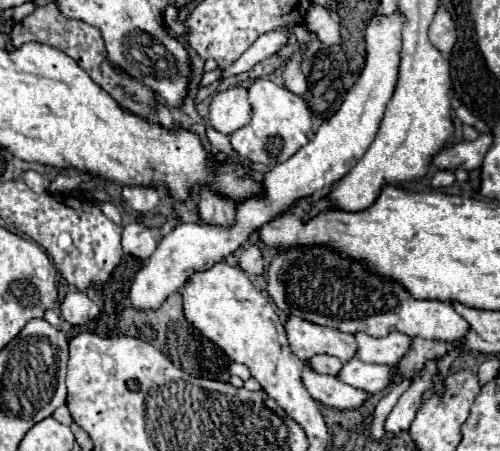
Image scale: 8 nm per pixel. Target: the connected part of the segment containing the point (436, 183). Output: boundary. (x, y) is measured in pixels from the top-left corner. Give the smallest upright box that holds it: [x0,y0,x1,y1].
[432,170,454,190]

